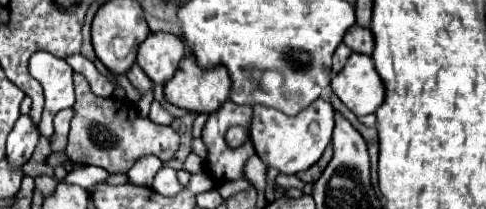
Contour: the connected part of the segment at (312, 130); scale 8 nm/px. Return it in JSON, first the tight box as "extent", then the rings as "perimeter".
{"extent":[251,97,333,175],"perimeter":[[[321,97],[295,117],[289,117],[277,109],[263,105],[253,107],[251,139],[255,151],[267,167],[275,167],[279,173],[295,175],[315,165],[323,155],[325,147],[331,143],[331,133],[333,133],[333,107]]]}

